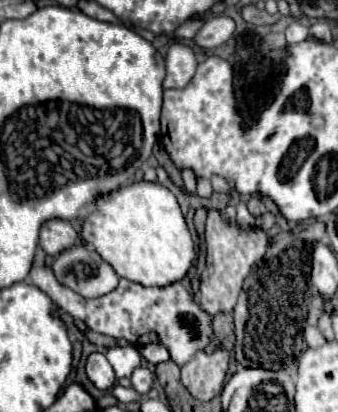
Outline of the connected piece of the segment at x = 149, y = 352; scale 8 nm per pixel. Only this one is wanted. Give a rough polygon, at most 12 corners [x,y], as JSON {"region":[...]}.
{"region":[[147,344],[139,348],[139,354],[159,364],[171,358],[163,344]]}

